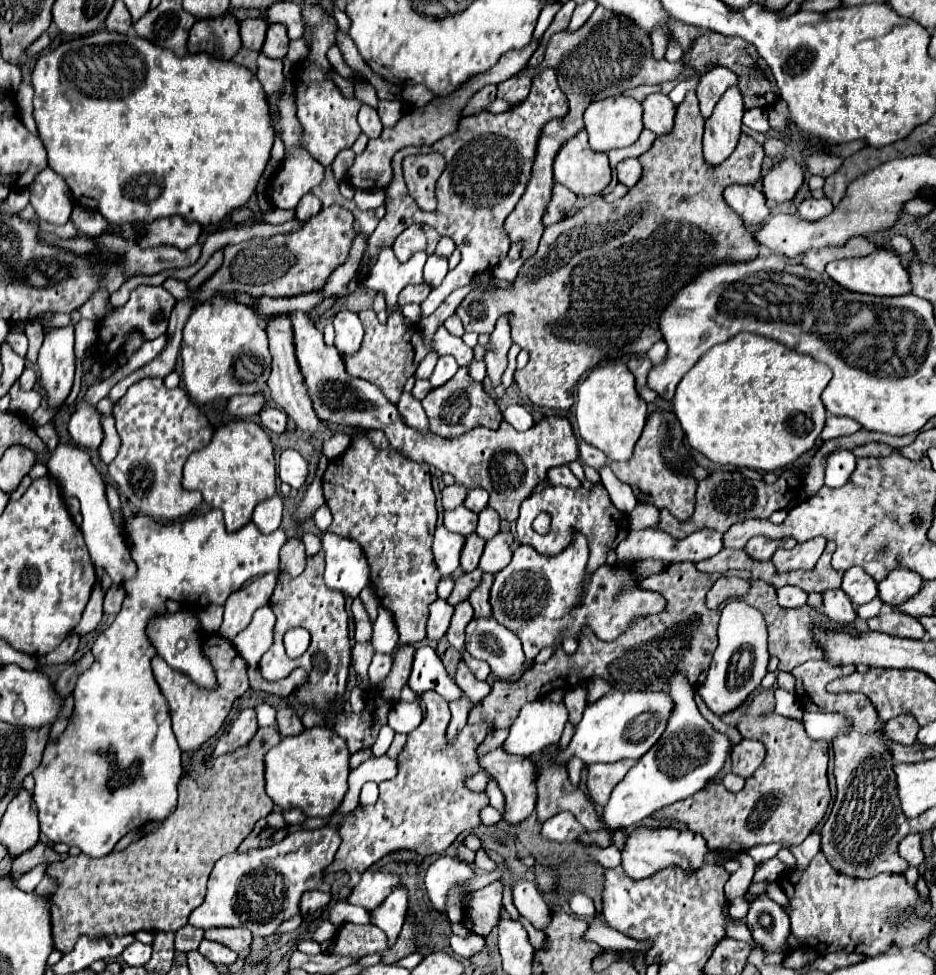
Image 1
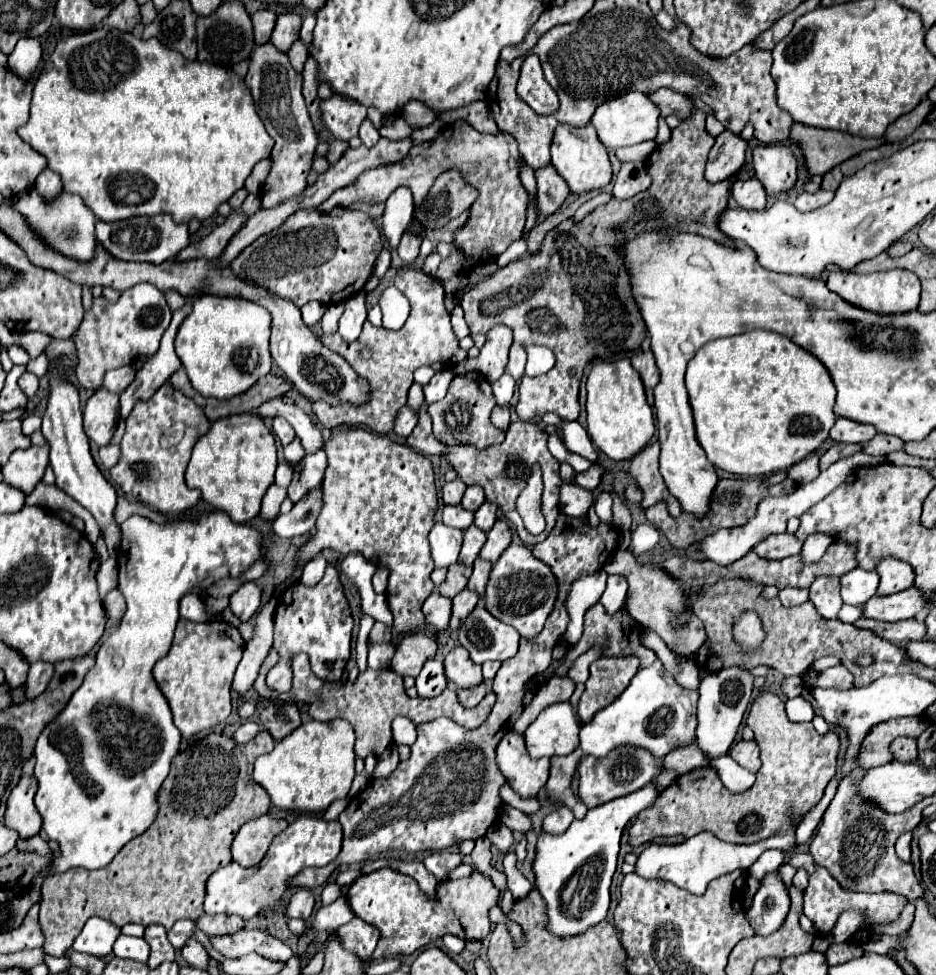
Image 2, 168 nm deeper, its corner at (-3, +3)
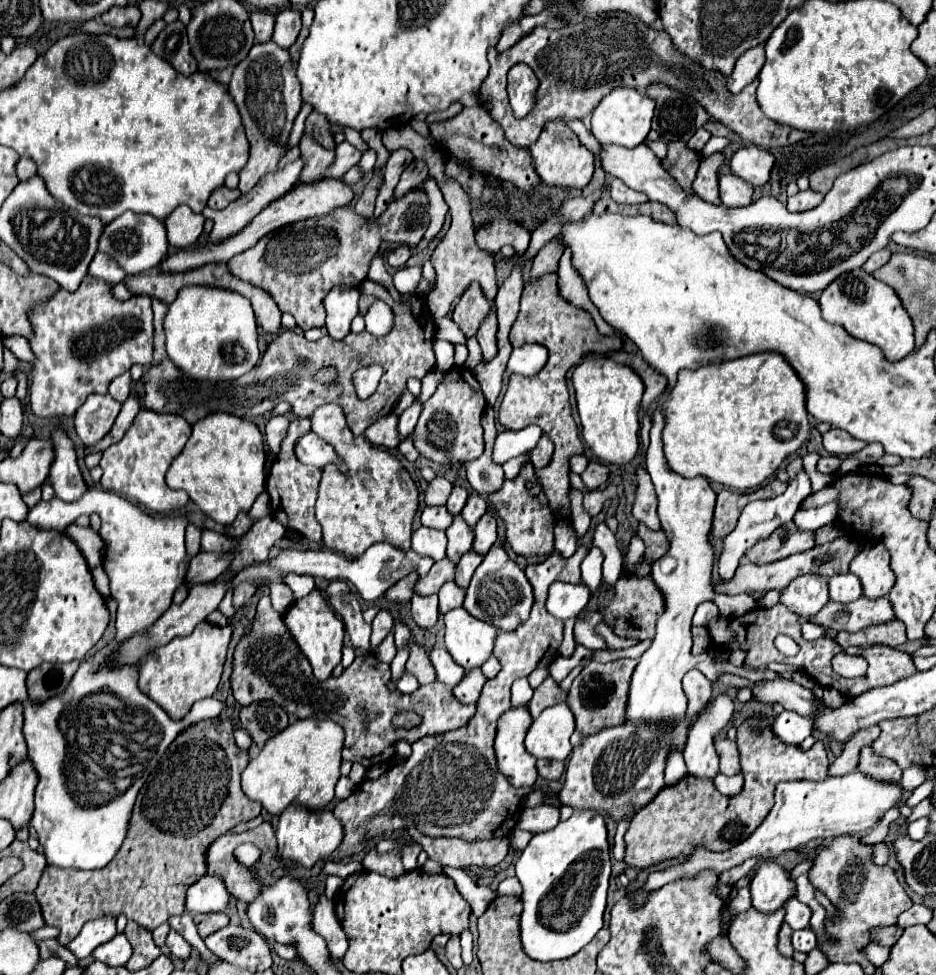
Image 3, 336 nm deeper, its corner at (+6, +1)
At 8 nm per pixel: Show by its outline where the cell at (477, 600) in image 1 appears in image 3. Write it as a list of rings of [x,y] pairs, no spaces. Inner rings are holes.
[[[468,551],[468,553],[460,559],[460,563],[456,565],[456,585],[458,585],[458,587],[462,587],[462,589],[468,587],[468,583],[470,583],[470,579],[472,579],[476,567],[480,565],[480,561],[482,561],[482,557],[476,555],[474,551]]]

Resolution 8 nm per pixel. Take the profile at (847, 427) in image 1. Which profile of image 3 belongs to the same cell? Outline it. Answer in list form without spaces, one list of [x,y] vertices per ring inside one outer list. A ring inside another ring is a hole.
[[[830,429],[824,433],[824,449],[830,453],[830,455],[852,455],[860,449],[864,449],[866,443],[860,441],[860,439],[852,439],[852,435],[848,435],[846,431],[842,429]]]

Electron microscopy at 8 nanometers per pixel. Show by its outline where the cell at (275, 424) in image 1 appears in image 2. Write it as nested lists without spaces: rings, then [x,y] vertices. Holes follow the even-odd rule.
[[[275,417],[273,419],[273,431],[277,433],[277,437],[281,439],[281,445],[289,445],[293,439],[295,439],[295,433],[293,433],[293,427],[283,419],[283,417]]]

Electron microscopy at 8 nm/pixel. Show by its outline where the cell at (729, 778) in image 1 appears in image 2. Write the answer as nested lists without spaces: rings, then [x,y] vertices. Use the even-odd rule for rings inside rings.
[[[729,755],[721,757],[721,759],[715,759],[713,763],[713,769],[717,771],[719,779],[723,781],[723,785],[731,791],[731,793],[741,793],[741,791],[747,791],[753,783],[755,783],[755,775],[749,773],[747,769],[741,769]]]

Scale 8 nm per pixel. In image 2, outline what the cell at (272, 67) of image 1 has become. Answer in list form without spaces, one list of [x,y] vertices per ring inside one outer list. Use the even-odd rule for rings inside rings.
[[[273,43],[255,47],[249,59],[249,73],[245,77],[245,85],[253,95],[257,113],[267,133],[275,141],[275,147],[271,151],[271,169],[261,189],[263,207],[275,207],[285,199],[301,195],[303,189],[307,187],[307,173],[311,169],[311,159],[317,147],[317,139],[305,107],[301,83],[303,77],[291,67],[287,53],[281,53]]]

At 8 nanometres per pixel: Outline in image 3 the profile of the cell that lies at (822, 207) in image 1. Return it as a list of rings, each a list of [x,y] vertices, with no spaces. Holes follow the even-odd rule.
[[[812,189],[800,191],[798,195],[788,197],[788,211],[808,211],[808,209],[814,209],[816,205],[822,203],[822,199],[824,199],[824,195],[812,191]]]

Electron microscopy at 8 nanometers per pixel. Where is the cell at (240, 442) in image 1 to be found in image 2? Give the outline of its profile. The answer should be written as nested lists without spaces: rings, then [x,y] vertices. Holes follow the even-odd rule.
[[[241,413],[217,419],[195,443],[185,473],[187,487],[199,489],[203,499],[215,509],[225,511],[235,523],[249,523],[259,515],[261,499],[277,469],[277,447],[271,431],[255,413]]]

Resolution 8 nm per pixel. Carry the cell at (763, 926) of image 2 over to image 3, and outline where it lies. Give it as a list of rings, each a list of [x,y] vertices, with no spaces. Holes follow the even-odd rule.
[[[764,861],[758,865],[752,883],[752,907],[760,913],[774,913],[796,893],[796,885],[790,879],[790,873],[784,871],[774,861]]]

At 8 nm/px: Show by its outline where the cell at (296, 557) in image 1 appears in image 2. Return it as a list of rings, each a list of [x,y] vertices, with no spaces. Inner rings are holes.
[[[335,429],[331,437],[325,441],[327,453],[327,469],[321,485],[323,491],[323,509],[317,519],[317,535],[301,547],[297,559],[307,559],[317,555],[323,549],[339,551],[341,555],[361,553],[375,565],[385,565],[391,569],[389,585],[387,585],[387,603],[393,613],[393,639],[397,645],[399,637],[413,629],[415,625],[423,625],[423,601],[433,593],[435,585],[429,579],[433,571],[433,559],[429,551],[429,529],[433,527],[433,515],[437,509],[437,489],[433,483],[433,467],[425,455],[415,453],[411,447],[399,445],[391,441],[387,435],[367,433],[365,429]]]

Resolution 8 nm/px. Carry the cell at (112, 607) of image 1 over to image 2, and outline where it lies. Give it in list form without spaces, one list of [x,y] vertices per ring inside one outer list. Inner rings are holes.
[[[113,589],[111,593],[107,593],[107,597],[103,599],[103,605],[111,619],[121,619],[125,615],[125,597],[121,595],[119,589]]]

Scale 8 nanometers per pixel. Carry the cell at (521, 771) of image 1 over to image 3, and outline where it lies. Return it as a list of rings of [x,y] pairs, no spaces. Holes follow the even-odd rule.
[[[526,707],[508,709],[498,723],[494,751],[498,771],[514,785],[514,787],[532,787],[538,779],[536,757],[528,755],[524,749],[524,737],[528,727],[532,725],[532,717]]]

